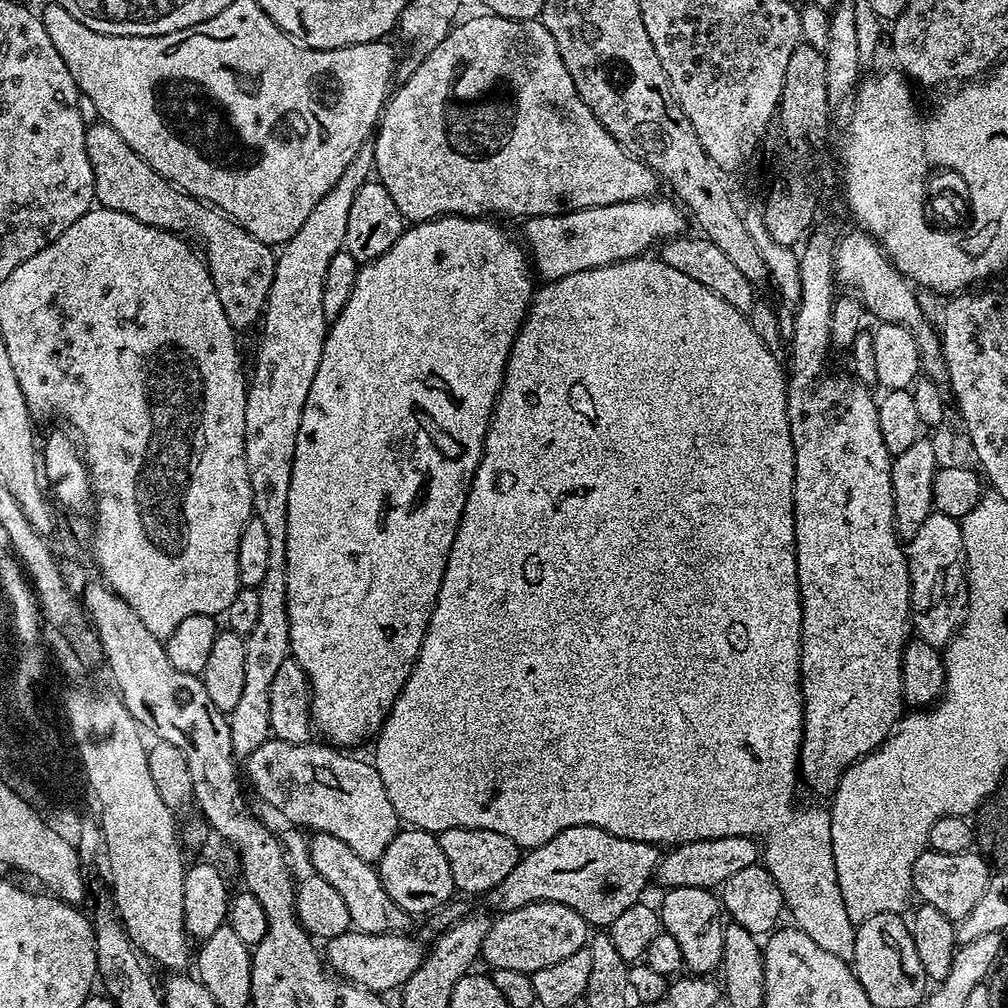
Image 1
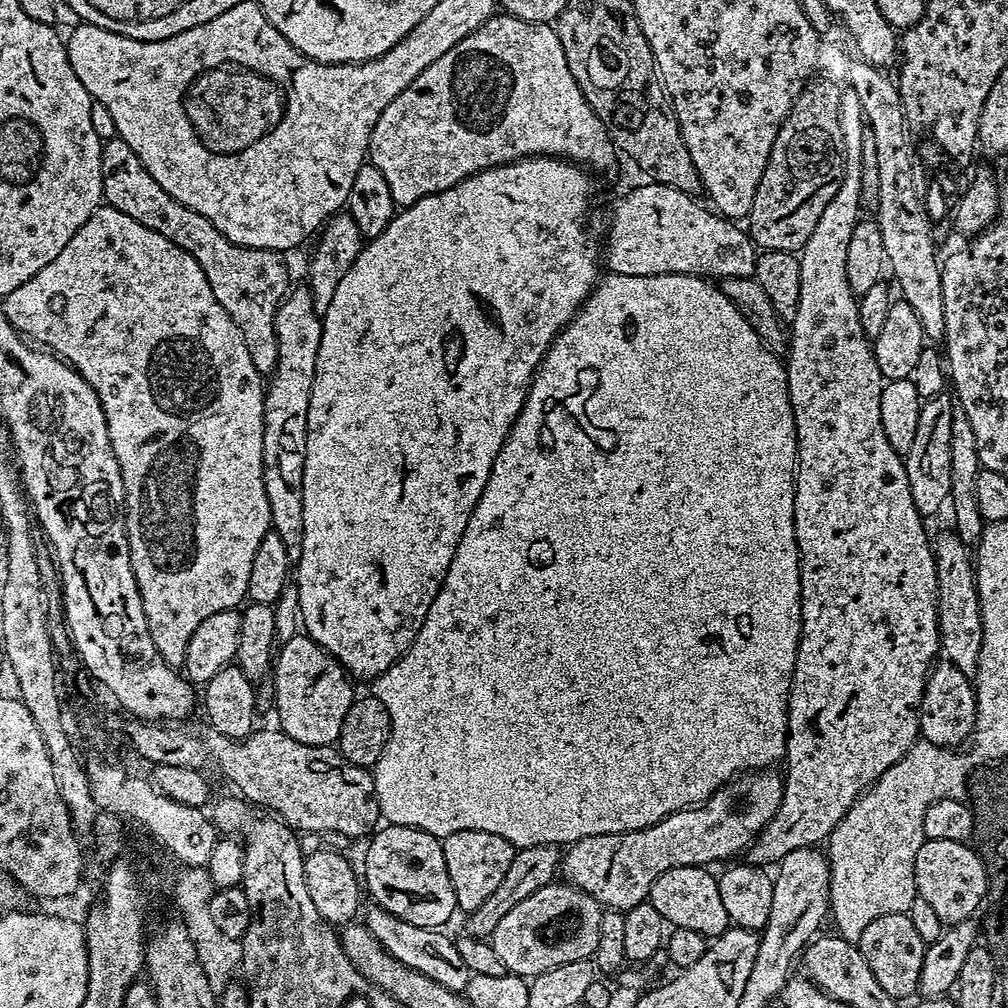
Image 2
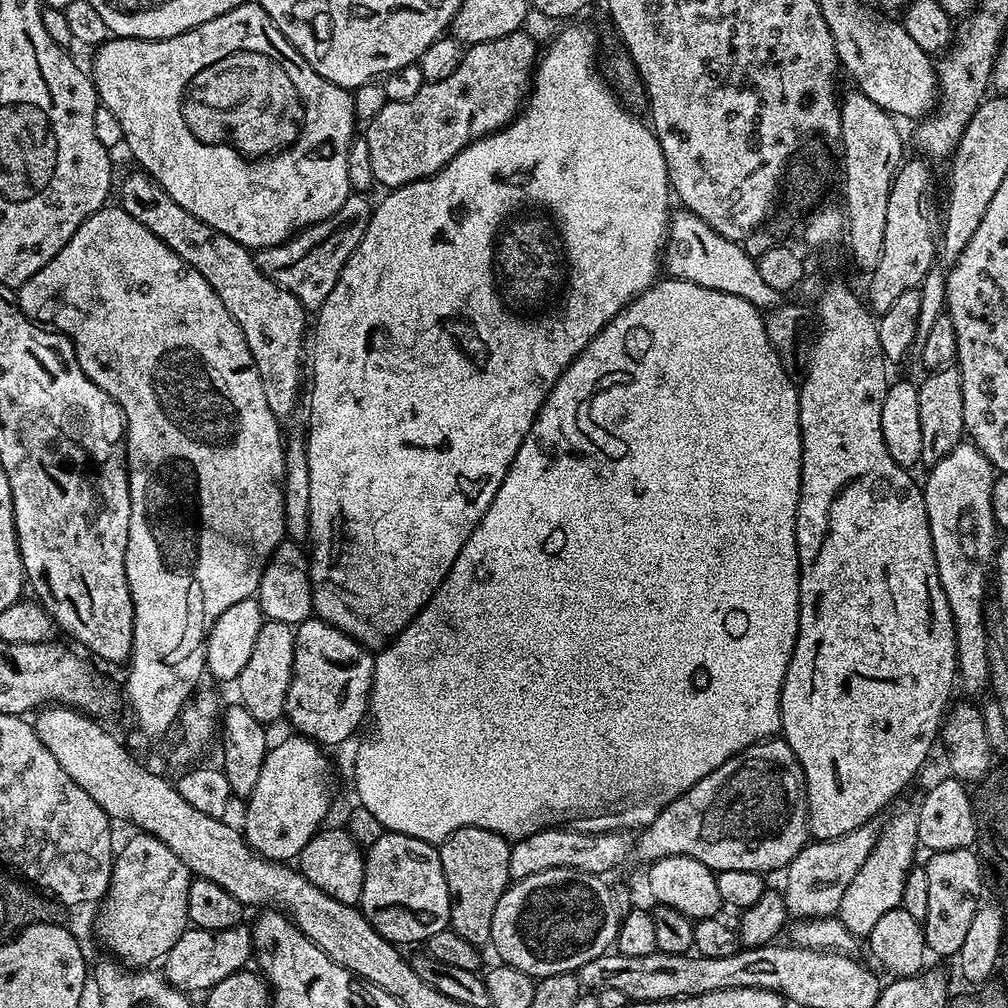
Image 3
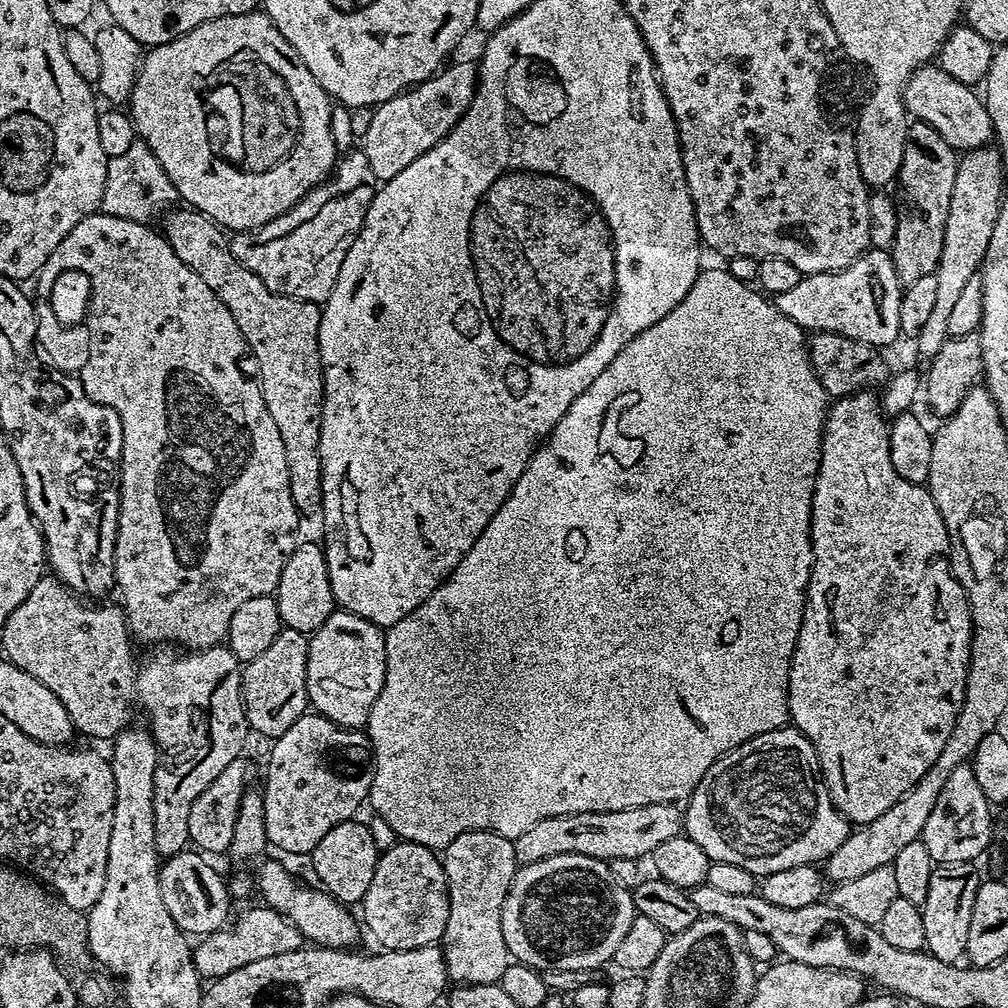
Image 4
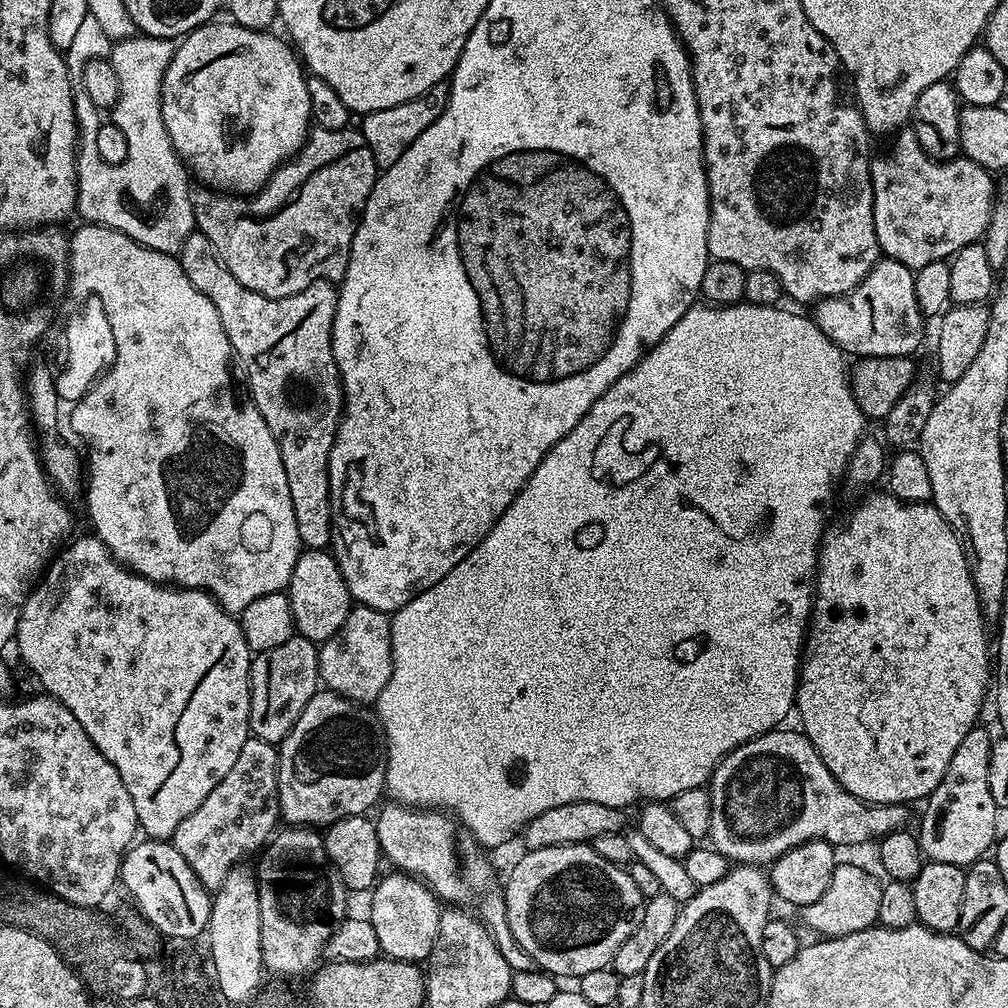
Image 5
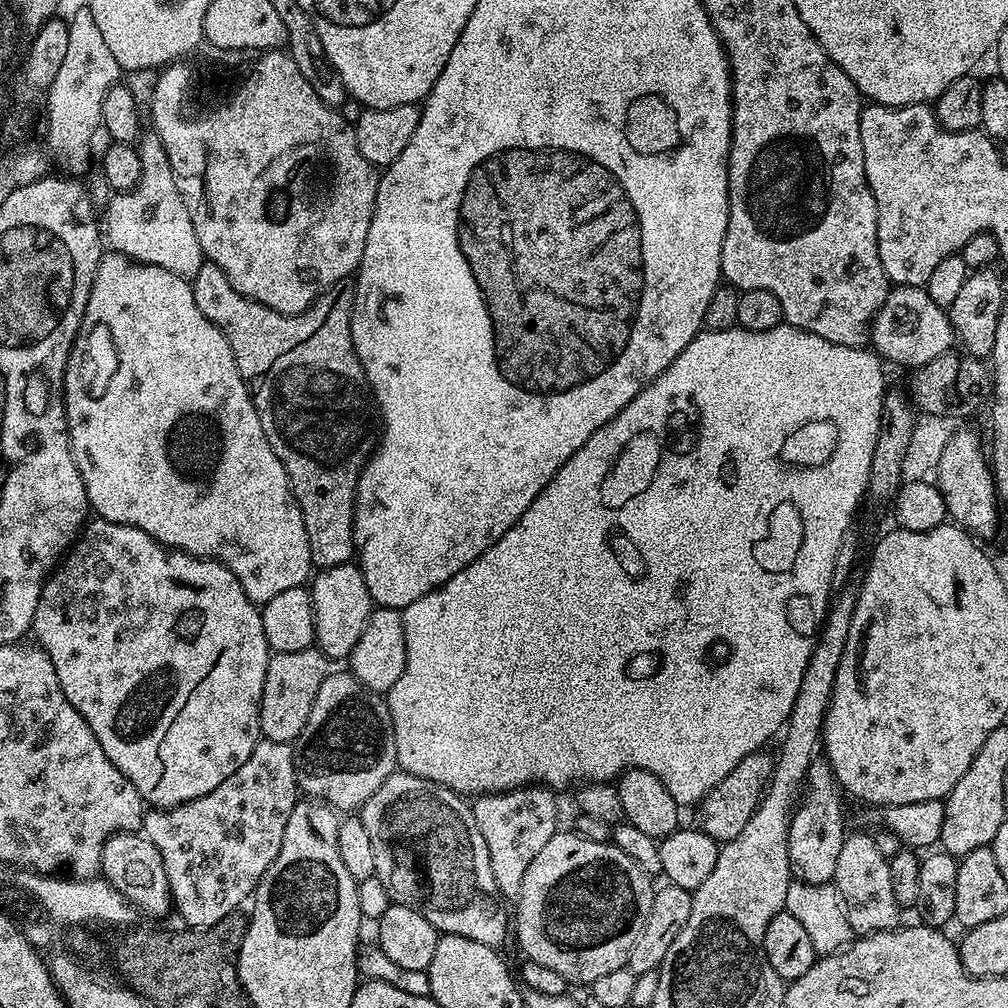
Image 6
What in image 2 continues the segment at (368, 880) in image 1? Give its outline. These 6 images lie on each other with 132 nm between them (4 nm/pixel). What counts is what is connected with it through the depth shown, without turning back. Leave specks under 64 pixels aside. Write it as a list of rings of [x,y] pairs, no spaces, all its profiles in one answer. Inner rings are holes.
[[[372,906],[363,913],[362,922],[382,942],[382,946],[398,962],[410,966],[410,970],[418,970],[418,974],[426,974],[426,978],[434,978],[446,990],[463,993],[468,985],[470,975],[466,962],[462,962],[462,954],[458,954],[458,946],[453,937],[447,936],[447,931],[422,926],[410,926],[410,922],[402,922],[402,918],[394,918],[386,910]]]

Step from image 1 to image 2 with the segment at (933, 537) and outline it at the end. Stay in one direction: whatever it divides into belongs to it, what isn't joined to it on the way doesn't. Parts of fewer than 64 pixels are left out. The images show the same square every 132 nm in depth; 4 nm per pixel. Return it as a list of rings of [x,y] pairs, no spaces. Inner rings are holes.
[[[955,531],[942,532],[937,538],[935,535],[932,545],[936,560],[940,652],[952,665],[958,666],[958,670],[972,678],[976,674],[982,644],[980,599],[977,597],[974,564],[969,549]]]

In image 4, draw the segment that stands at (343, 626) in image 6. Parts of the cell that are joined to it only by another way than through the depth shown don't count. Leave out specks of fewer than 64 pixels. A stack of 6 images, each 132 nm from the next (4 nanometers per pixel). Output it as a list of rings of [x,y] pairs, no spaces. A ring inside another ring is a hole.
[[[312,540],[306,541],[305,544],[304,541],[297,543],[296,549],[290,554],[290,558],[286,558],[286,566],[282,566],[282,576],[278,578],[278,586],[274,595],[281,625],[305,634],[316,632],[318,626],[322,626],[322,622],[326,622],[326,618],[330,618],[330,614],[337,611],[336,599],[330,590],[330,574],[326,570],[324,550],[317,541],[316,544]]]

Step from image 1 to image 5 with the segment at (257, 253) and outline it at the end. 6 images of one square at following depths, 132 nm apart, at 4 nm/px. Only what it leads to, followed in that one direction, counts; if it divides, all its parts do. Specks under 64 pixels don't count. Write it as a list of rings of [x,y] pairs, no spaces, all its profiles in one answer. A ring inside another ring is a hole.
[[[193,230],[188,235],[186,242],[180,247],[178,259],[186,278],[190,278],[190,283],[198,286],[198,290],[202,290],[202,294],[206,294],[210,302],[214,302],[214,310],[218,310],[218,318],[222,318],[222,330],[226,330],[226,338],[235,359],[248,375],[248,388],[252,391],[251,403],[256,405],[266,426],[270,426],[270,434],[274,434],[278,442],[282,466],[286,466],[286,486],[290,486],[290,498],[294,502],[294,518],[298,522],[301,545],[305,549],[327,549],[332,542],[332,499],[328,463],[344,411],[344,387],[340,384],[340,371],[334,362],[332,349],[332,327],[340,297],[337,285],[331,280],[319,280],[293,296],[277,300],[266,298],[254,290],[246,290],[246,286],[242,286],[242,282],[238,282],[238,278],[234,278],[234,274],[230,274],[230,270],[220,260],[210,238],[206,238],[206,234],[198,230]]]

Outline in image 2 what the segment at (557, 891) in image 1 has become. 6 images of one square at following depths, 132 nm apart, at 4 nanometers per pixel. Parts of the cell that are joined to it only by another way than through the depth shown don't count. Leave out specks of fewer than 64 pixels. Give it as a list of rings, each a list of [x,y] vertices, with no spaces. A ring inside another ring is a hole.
[[[775,767],[758,768],[753,771],[745,772],[741,775],[734,776],[732,777],[731,780],[728,781],[728,783],[722,785],[719,788],[719,790],[716,791],[716,793],[711,796],[710,799],[703,800],[701,804],[695,805],[693,807],[683,808],[682,810],[678,810],[677,812],[671,812],[670,815],[667,816],[666,818],[662,818],[658,822],[654,822],[654,826],[646,826],[645,828],[643,828],[642,830],[638,830],[637,832],[619,832],[618,834],[598,834],[594,838],[582,838],[578,842],[574,842],[573,844],[567,845],[566,851],[563,853],[563,856],[560,862],[560,872],[562,873],[563,879],[567,881],[567,883],[572,884],[575,888],[581,888],[583,892],[585,892],[586,894],[590,894],[590,898],[594,898],[605,909],[627,910],[627,909],[633,908],[634,906],[638,906],[639,904],[643,904],[645,903],[645,901],[647,901],[648,895],[650,894],[650,890],[654,886],[654,882],[658,882],[658,878],[662,878],[662,874],[666,874],[666,870],[670,870],[671,868],[698,868],[701,866],[713,866],[712,864],[718,863],[719,860],[729,859],[728,861],[731,861],[733,858],[736,858],[736,857],[731,858],[731,856],[736,856],[739,854],[739,852],[740,852],[740,855],[747,853],[748,847],[755,842],[756,835],[759,834],[761,830],[763,830],[764,827],[766,827],[766,825],[770,822],[770,818],[774,818],[774,814],[778,810],[778,806],[780,805],[780,803],[782,802],[782,798],[784,797],[784,777],[783,775],[781,775],[779,771],[777,773],[776,771],[777,769]]]

